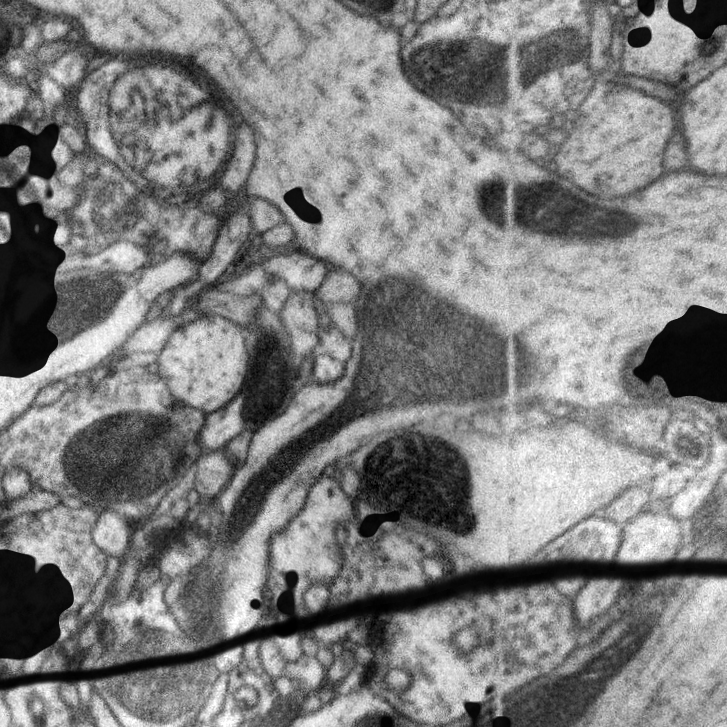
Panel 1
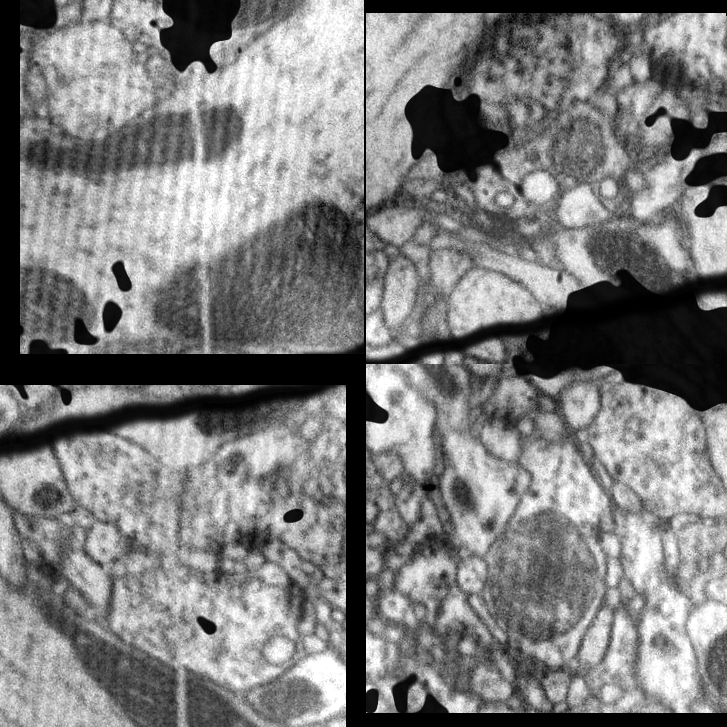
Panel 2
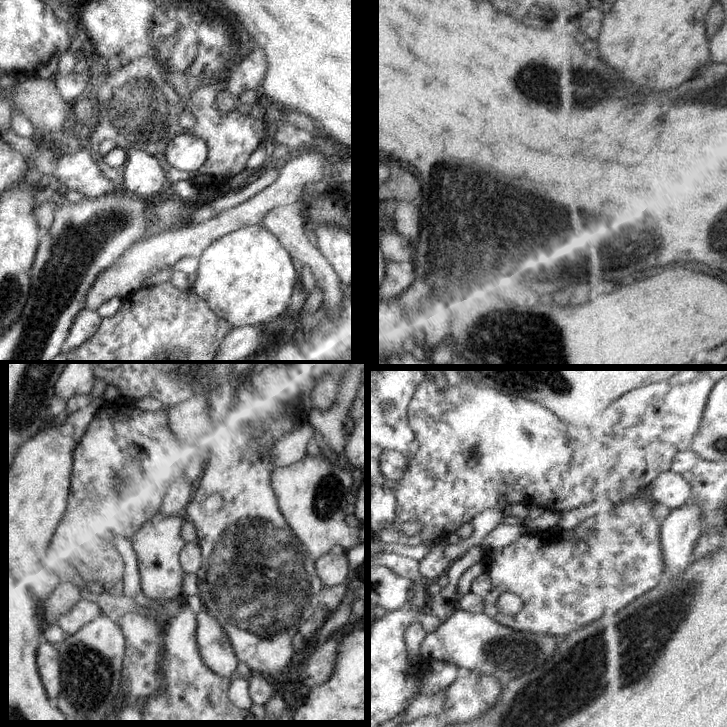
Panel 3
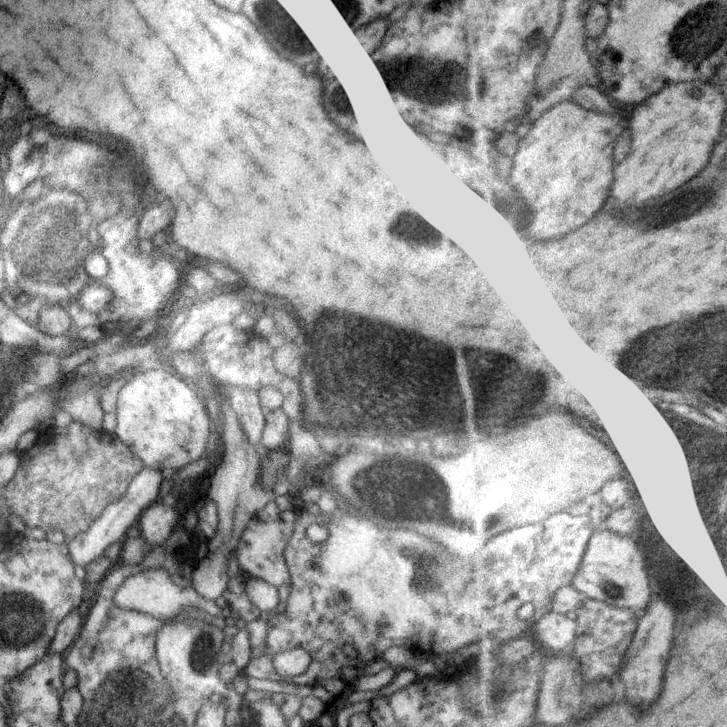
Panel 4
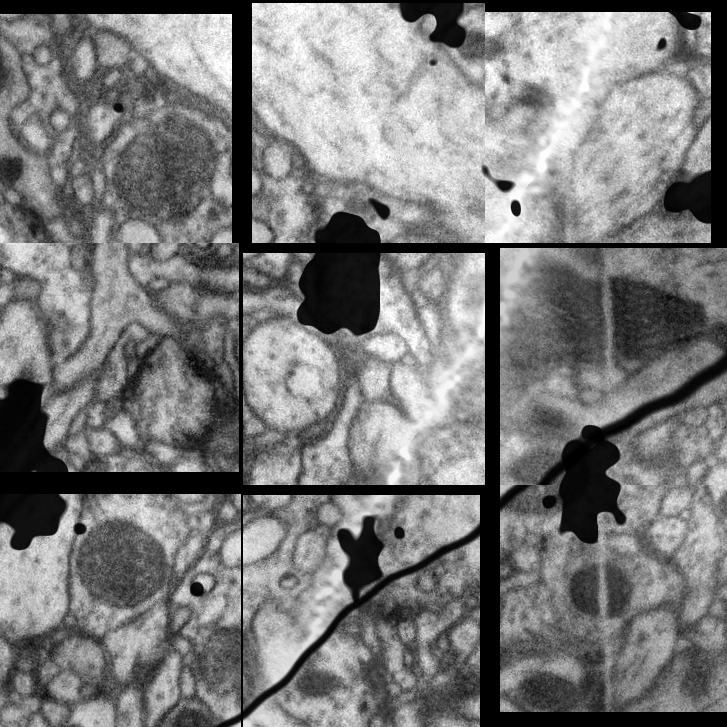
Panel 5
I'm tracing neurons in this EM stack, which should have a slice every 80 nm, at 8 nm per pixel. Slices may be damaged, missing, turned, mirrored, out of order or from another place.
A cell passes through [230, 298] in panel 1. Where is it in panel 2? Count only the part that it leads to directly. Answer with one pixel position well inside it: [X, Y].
[448, 266]

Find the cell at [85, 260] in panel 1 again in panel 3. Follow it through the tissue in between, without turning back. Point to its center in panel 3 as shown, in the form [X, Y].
[143, 176]

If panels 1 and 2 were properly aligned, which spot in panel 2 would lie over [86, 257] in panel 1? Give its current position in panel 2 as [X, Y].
[607, 203]

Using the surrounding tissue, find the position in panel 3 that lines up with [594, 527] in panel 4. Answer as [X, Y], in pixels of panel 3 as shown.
[715, 383]

